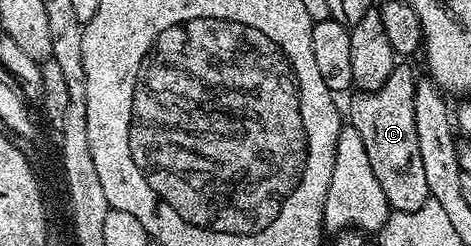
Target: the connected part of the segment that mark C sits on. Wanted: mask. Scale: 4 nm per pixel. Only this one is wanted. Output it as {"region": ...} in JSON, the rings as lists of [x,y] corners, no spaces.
{"region":[[[410,63],[395,64],[392,75],[384,79],[384,87],[359,92],[358,98],[350,105],[350,117],[348,113],[349,124],[360,135],[360,140],[364,143],[364,151],[368,151],[368,160],[372,162],[372,171],[384,190],[391,210],[396,213],[417,211],[430,200],[428,182],[424,176],[424,162],[420,159],[420,142],[416,137],[416,83],[418,80]]]}

